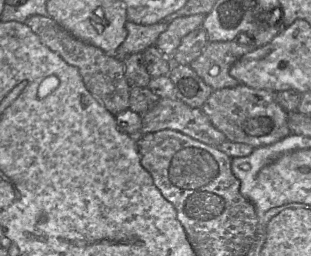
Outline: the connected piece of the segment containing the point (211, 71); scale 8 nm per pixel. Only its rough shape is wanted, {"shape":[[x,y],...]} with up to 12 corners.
{"shape":[[209,42],[189,66],[213,90],[239,82],[231,66],[256,48]]}

